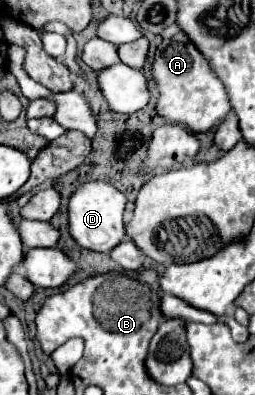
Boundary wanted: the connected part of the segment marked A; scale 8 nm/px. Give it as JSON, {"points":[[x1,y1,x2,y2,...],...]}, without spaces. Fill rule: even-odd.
{"points":[[179,31,171,39,161,41,155,53,153,75,159,85,157,113,167,117,171,123,181,123,193,131,207,131,217,121,221,123,231,111,229,93,223,81,215,75,207,57,187,39,183,31]]}

